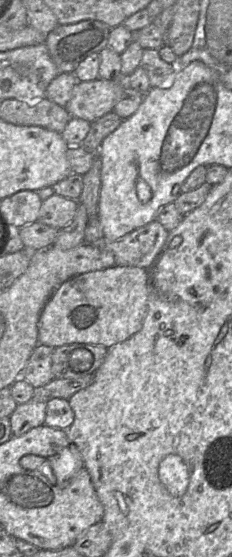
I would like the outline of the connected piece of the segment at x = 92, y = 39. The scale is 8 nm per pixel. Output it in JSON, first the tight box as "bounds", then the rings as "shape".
{"bounds":[45,20,111,73],"shape":[[[97,20],[58,25],[46,35],[45,45],[60,73],[73,73],[89,55],[108,47],[111,27]]]}

